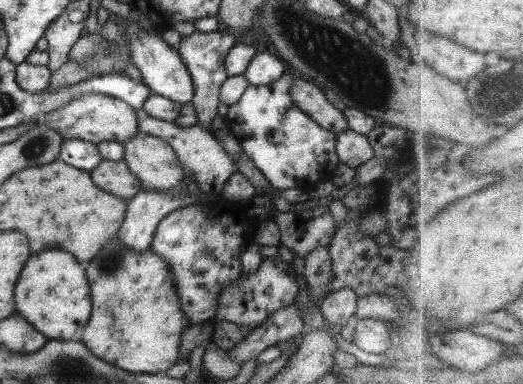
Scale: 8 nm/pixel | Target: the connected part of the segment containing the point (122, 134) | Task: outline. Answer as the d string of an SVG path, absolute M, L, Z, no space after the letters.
M86 94L72 100L69 104L45 113L41 123L59 132L63 139L82 139L98 144L102 141L117 141L124 143L139 132L136 110L129 104L100 94Z

